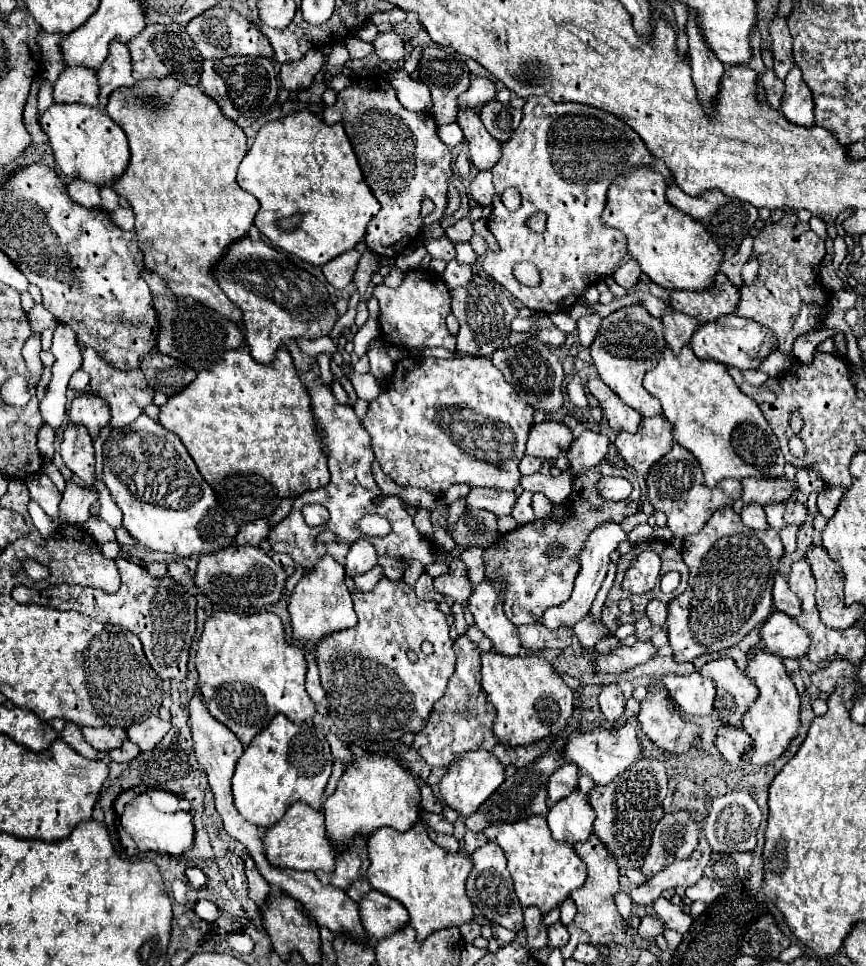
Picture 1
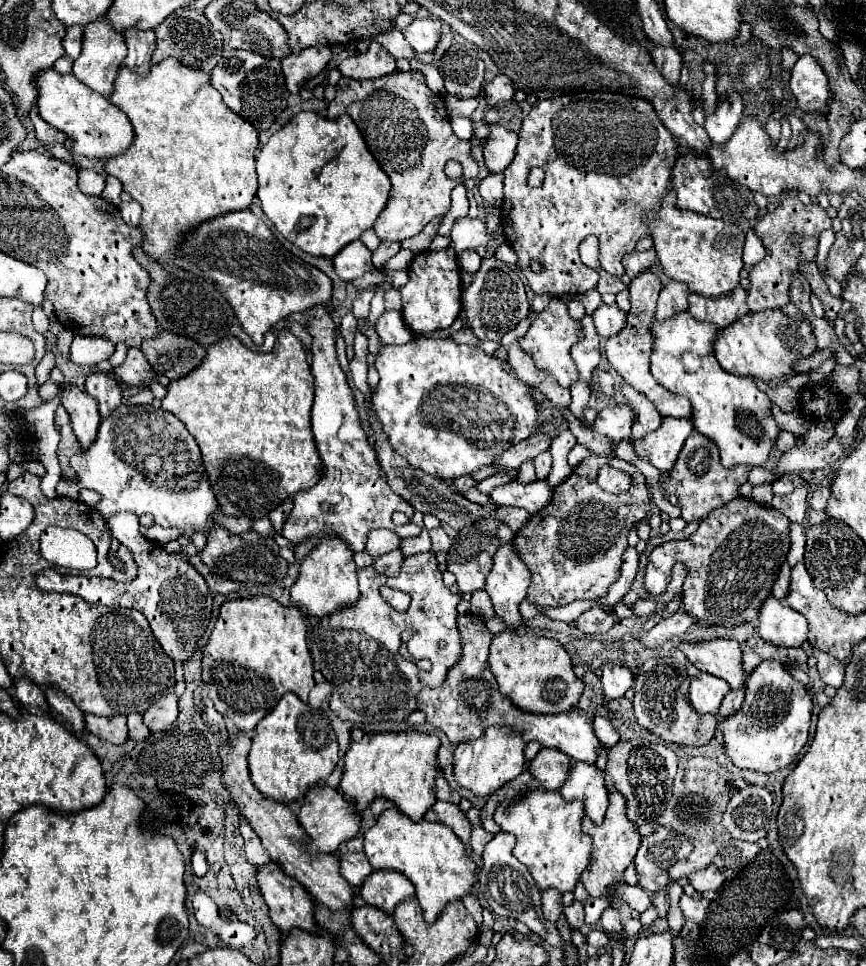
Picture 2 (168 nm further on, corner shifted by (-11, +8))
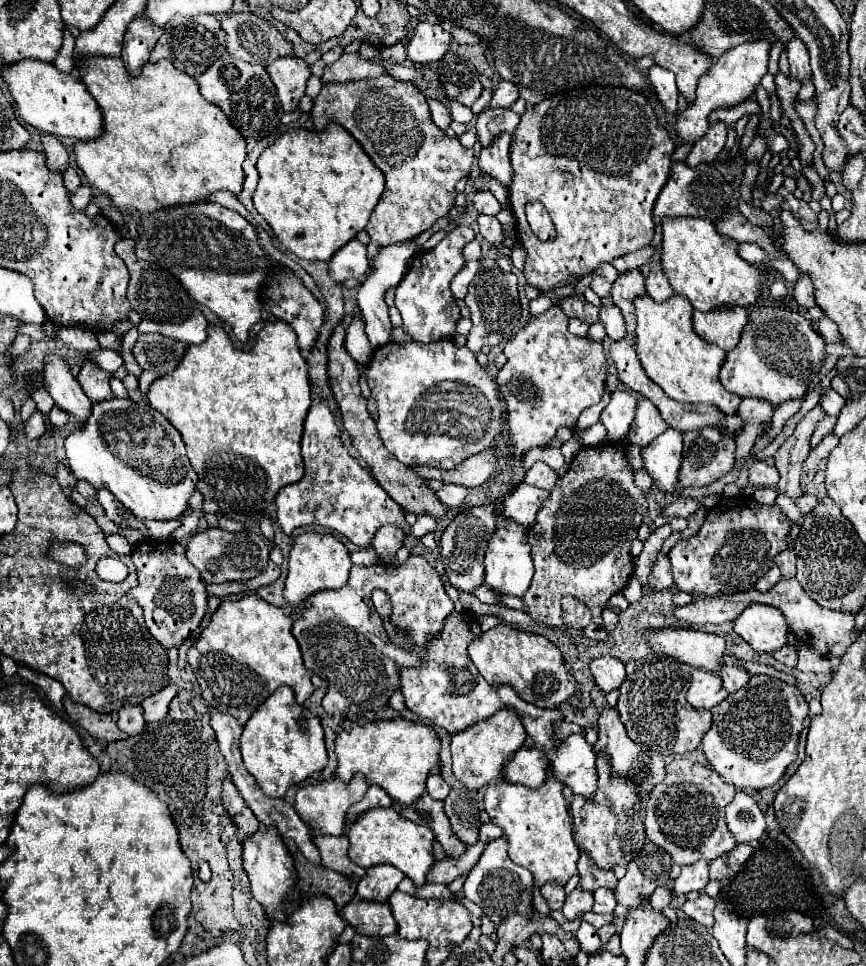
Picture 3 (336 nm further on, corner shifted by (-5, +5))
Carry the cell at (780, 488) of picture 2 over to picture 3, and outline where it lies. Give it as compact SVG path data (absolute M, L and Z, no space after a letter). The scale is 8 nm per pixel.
M761 460L749 468L749 482L755 486L775 488L779 482L779 472L775 466L769 466L769 464L765 464L765 460Z

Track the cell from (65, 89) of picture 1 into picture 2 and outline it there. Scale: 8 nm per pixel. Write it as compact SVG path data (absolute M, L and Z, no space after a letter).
M101 17L89 25L83 27L83 49L81 55L75 59L73 75L91 87L93 91L109 97L113 93L113 81L117 77L117 71L121 67L121 59L125 59L125 39L121 31L115 31L113 25Z

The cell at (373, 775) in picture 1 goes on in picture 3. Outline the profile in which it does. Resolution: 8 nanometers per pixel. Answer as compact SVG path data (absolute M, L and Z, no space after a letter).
M385 720L365 726L353 726L351 732L341 730L335 740L337 752L337 778L349 782L355 774L363 774L369 784L381 786L399 806L411 806L423 792L429 770L439 762L439 738L431 726Z

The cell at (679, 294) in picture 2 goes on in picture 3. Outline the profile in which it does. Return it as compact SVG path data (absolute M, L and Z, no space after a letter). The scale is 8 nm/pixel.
M659 264L651 266L651 272L649 272L647 280L645 280L645 286L647 286L647 294L655 302L665 302L665 300L669 300L675 294L671 290L671 284L667 282L667 278L665 278L665 274L663 274L663 270L661 270Z

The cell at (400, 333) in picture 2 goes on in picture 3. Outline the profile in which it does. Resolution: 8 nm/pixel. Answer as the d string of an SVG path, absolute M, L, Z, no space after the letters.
M413 240L411 242L399 242L397 246L383 246L379 256L375 258L373 262L373 272L371 276L361 284L359 288L359 294L357 294L357 304L359 304L359 310L361 310L361 316L365 320L365 332L369 336L369 342L373 348L379 348L387 342L391 342L391 320L389 320L389 314L387 314L387 304L383 300L387 288L393 288L401 282L403 274L407 272L407 266L409 266L409 260L411 256L417 252Z

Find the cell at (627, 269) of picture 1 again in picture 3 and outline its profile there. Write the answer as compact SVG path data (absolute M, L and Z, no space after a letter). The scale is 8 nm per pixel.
M645 246L643 250L637 250L637 252L631 252L631 254L625 254L625 256L619 256L613 266L617 268L619 274L627 272L627 270L633 270L633 268L641 268L643 264L647 264L653 256L653 248L651 246Z

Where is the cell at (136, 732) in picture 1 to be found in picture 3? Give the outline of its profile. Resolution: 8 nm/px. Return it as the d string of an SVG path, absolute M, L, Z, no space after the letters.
M165 686L159 694L153 694L151 698L147 698L147 700L141 704L145 722L151 724L151 722L165 720L167 712L169 712L169 704L171 704L171 700L173 700L175 694L177 694L177 688L173 688L173 686Z

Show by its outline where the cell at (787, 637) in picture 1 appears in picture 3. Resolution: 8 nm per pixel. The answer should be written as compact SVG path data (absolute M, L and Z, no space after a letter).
M751 604L733 622L733 630L757 652L775 652L787 646L787 622L783 612L765 604Z

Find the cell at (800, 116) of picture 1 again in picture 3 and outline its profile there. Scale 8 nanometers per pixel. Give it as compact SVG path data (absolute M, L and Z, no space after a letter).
M793 38L787 44L787 54L789 54L789 76L791 80L797 80L799 84L811 80L811 66L809 66L809 54L807 48L799 38Z

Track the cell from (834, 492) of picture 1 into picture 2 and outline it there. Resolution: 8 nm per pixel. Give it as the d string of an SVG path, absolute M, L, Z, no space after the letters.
M821 487L821 489L817 489L817 491L811 493L809 507L823 511L825 505L827 505L827 501L829 501L829 497L831 497L831 489L829 489L829 487Z

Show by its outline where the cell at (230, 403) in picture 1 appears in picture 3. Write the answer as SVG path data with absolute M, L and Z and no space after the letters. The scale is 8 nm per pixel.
M271 320L267 322L261 330L259 330L259 336L257 336L257 342L253 348L249 350L237 350L227 332L221 328L221 326L209 326L207 328L207 334L209 338L203 342L203 344L191 344L187 348L187 354L183 358L183 362L167 376L161 376L157 378L149 392L147 392L147 400L151 404L151 408L155 408L157 412L161 412L183 436L185 440L185 446L187 446L187 454L189 454L189 460L195 468L195 472L199 474L199 484L197 484L197 490L203 494L205 500L215 500L221 508L221 512L227 516L227 518L235 518L235 520L243 520L243 518L253 518L257 514L263 512L265 506L273 504L273 498L279 494L281 488L289 486L289 484L295 484L299 482L299 478L303 478L305 474L305 468L303 468L303 458L301 458L301 434L303 434L303 422L305 422L305 416L307 416L307 410L311 406L311 386L309 386L309 374L307 374L307 362L303 360L301 352L299 352L299 346L297 346L297 338L295 338L295 332L285 326L285 322L279 322L279 320Z

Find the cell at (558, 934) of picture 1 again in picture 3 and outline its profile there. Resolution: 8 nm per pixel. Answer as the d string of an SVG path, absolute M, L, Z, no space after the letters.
M575 888L563 906L563 914L567 920L579 920L583 918L583 914L587 914L593 908L593 894L583 892L581 888Z

